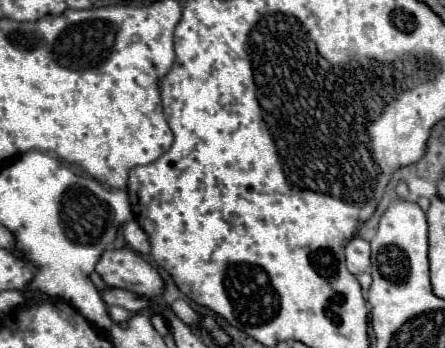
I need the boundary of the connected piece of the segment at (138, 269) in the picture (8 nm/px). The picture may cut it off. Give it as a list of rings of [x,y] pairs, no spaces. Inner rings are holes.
[[[128,248],[106,250],[96,264],[96,272],[108,286],[128,288],[148,298],[158,296],[164,290],[164,280],[156,268],[150,266],[150,262],[146,262],[138,252]]]

